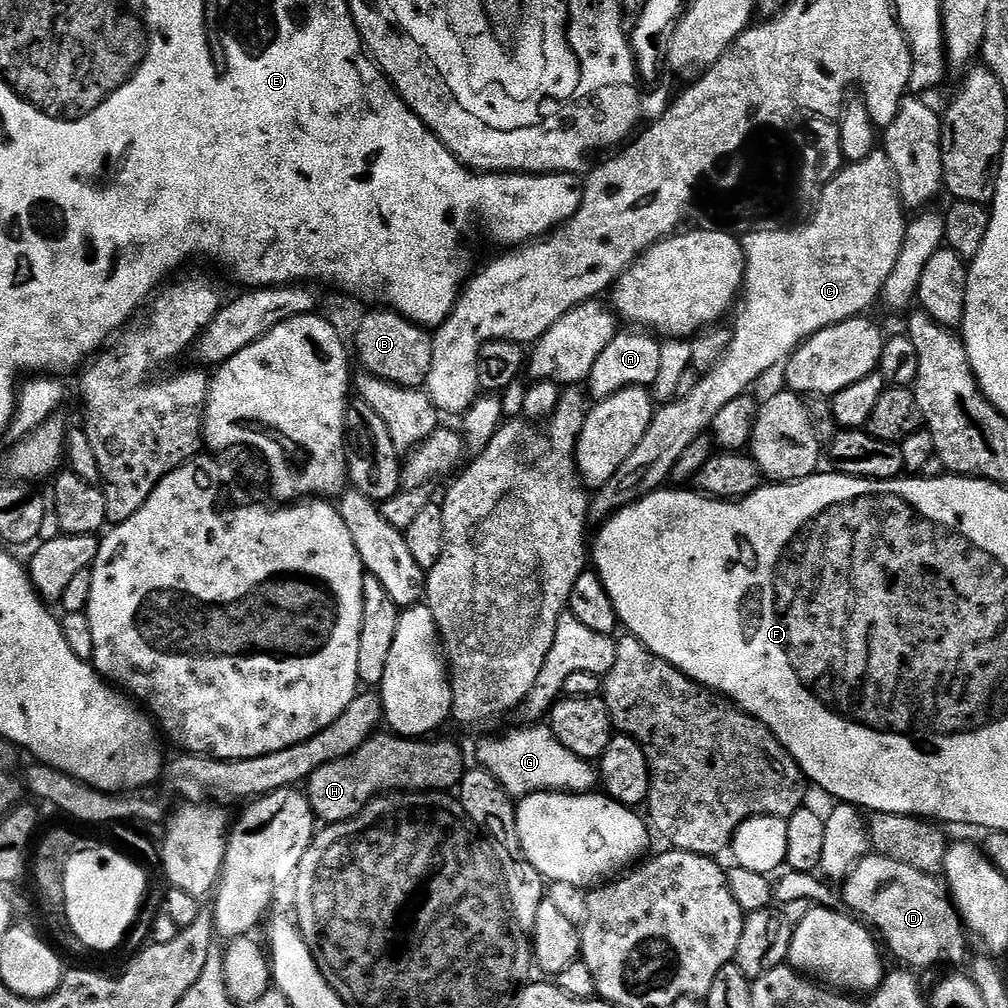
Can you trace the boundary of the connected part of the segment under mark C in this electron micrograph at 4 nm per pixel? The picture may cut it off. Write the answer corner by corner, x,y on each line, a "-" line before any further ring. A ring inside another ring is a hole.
873,150
864,160
849,163
833,175
814,204
816,213
808,221
805,219
788,227
778,240
758,235
756,238
752,236
752,242
745,243
746,251
753,257
760,254
759,250
775,250
775,258
755,257
752,270
745,271
742,289
744,309
736,320
736,329
731,329
720,363
711,365
708,373
705,371
701,375
698,386
694,386
688,396
676,398
653,411
650,430
646,430
642,442
638,442
634,454
630,454
630,458
618,466
618,474
614,474
614,478
610,478
610,482
606,482
606,486
595,493
590,512
595,519
597,516
597,521
603,522
609,516
615,516
621,508
635,504
643,496
661,491
669,483
674,466
678,466
686,446
690,446
694,438
705,435
711,429
722,406
745,395
749,391
748,387
771,368
779,369
815,332
840,324
843,320
857,319
861,314
867,313
864,311
875,300
881,299
886,278
890,278
890,270
894,270
894,262
898,262
898,254
902,254
902,242
906,234
906,209
900,203
895,182
892,163
886,153

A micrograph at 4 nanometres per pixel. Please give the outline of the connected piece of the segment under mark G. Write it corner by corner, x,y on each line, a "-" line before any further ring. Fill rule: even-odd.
524,726
521,732
512,732
502,740
490,740
477,750
481,765
492,773
509,796
523,798
534,792
566,792
588,794
597,787
598,772
589,761
575,756
552,733
548,726
-
544,727
544,728
540,728

